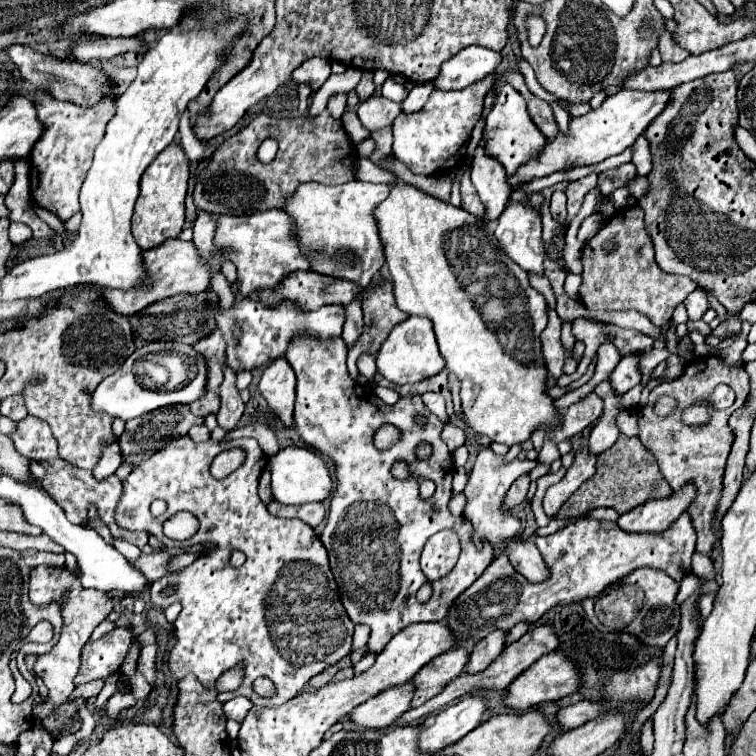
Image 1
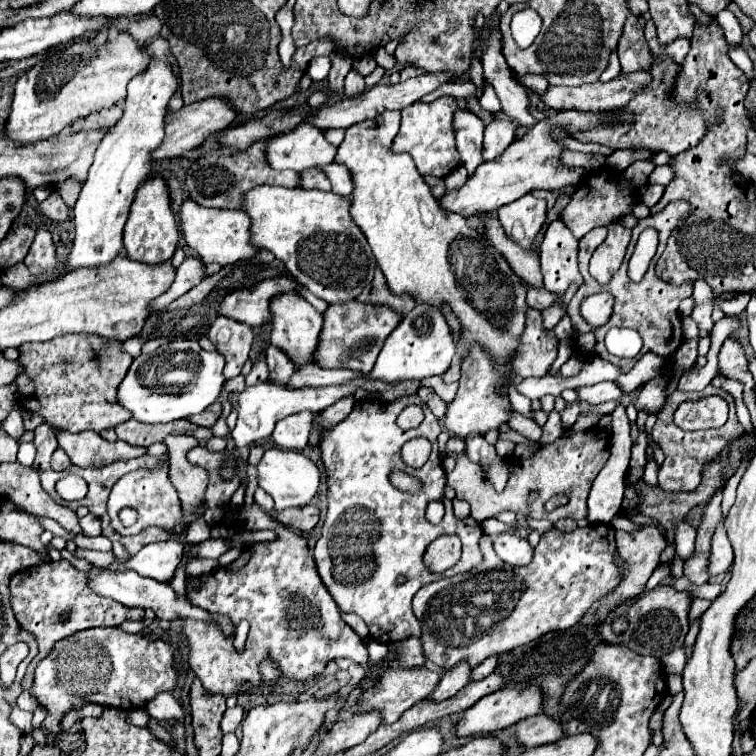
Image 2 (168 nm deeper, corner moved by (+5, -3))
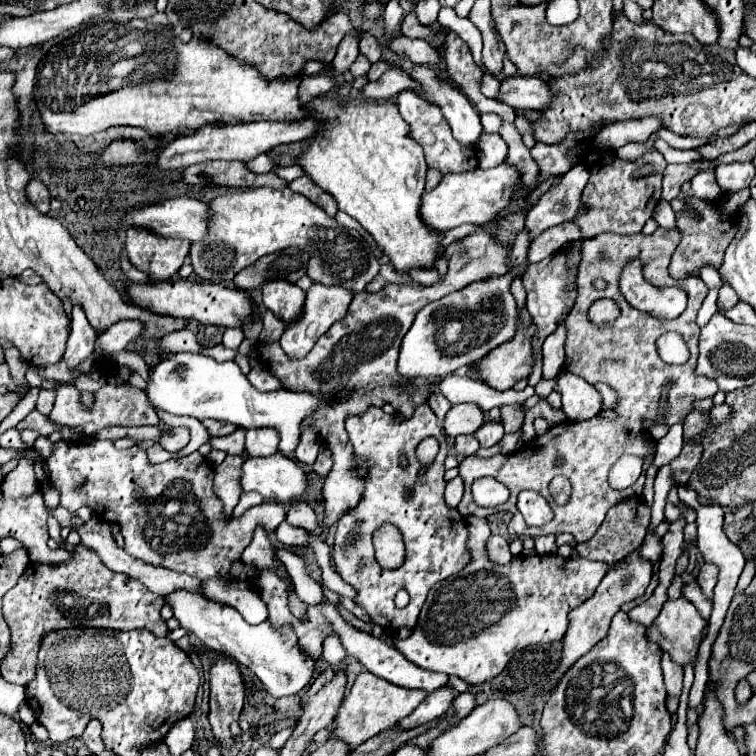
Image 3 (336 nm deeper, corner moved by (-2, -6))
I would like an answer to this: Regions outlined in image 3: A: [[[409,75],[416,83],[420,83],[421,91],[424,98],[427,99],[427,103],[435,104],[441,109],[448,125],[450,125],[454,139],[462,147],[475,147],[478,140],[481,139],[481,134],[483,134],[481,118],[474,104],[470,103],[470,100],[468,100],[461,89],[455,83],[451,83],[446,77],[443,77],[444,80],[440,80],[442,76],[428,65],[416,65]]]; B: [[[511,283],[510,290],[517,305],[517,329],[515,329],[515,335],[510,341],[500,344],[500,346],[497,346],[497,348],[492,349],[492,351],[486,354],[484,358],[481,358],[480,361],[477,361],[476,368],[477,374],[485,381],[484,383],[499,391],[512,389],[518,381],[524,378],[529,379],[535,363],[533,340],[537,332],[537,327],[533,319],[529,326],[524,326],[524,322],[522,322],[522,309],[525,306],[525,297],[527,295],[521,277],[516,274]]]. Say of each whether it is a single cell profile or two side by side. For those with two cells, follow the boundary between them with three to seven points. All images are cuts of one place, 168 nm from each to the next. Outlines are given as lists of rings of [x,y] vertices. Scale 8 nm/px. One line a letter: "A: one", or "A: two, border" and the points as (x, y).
A: one
B: one

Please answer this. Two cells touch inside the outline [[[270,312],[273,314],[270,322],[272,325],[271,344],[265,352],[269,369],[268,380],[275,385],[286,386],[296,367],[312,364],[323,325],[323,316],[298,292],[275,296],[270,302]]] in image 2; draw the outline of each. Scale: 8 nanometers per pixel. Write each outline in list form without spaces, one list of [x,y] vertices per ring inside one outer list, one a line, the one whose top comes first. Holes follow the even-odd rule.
[[[298,292],[275,296],[270,302],[272,333],[270,333],[271,344],[282,349],[296,367],[312,364],[314,351],[317,348],[319,333],[323,325],[323,316],[310,302]]]
[[[273,344],[269,345],[265,354],[269,369],[268,380],[275,385],[286,386],[296,369],[296,365],[282,349],[278,349]]]

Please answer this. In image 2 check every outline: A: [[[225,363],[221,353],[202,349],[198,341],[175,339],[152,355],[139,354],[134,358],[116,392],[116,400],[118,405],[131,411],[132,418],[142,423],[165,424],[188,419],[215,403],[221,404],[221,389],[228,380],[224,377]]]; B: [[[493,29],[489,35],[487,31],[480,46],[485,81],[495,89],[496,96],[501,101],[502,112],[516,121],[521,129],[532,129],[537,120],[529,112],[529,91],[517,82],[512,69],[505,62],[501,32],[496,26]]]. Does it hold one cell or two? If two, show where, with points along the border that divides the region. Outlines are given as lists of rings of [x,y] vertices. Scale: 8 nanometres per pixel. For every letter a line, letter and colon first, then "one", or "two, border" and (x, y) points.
A: one
B: one

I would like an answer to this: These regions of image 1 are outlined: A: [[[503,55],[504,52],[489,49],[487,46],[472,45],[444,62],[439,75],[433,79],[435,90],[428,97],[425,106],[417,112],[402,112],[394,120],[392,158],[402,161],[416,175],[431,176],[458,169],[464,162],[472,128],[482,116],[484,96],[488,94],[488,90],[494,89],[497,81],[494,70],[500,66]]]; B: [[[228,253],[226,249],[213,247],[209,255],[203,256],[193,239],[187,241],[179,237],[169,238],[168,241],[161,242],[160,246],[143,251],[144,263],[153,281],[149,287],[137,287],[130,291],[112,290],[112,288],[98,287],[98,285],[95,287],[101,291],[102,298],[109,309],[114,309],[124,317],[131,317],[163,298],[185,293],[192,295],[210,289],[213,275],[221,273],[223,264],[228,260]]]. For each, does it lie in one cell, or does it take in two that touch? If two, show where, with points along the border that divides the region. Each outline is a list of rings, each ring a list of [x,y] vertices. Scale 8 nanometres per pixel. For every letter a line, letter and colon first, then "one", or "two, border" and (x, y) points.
A: two, border (493, 73), (488, 73), (461, 89), (435, 89)
B: one

